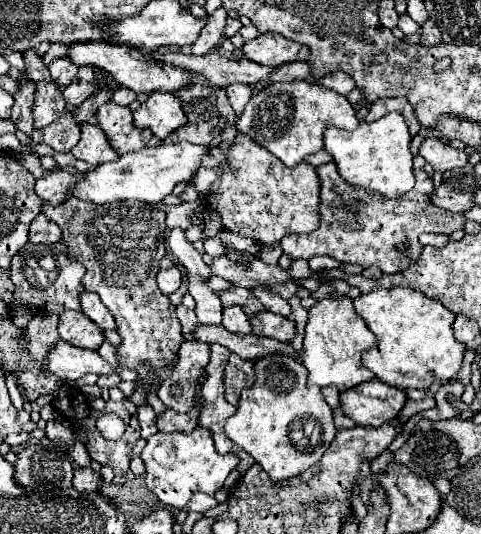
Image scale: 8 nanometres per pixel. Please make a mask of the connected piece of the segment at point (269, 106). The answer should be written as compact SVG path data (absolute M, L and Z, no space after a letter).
M296 80L286 84L276 82L266 90L254 94L238 118L236 128L238 132L262 144L286 166L296 166L304 160L304 156L322 150L322 132L328 124L344 130L356 130L360 120L356 118L356 110L346 96L340 96L334 90L306 80Z

